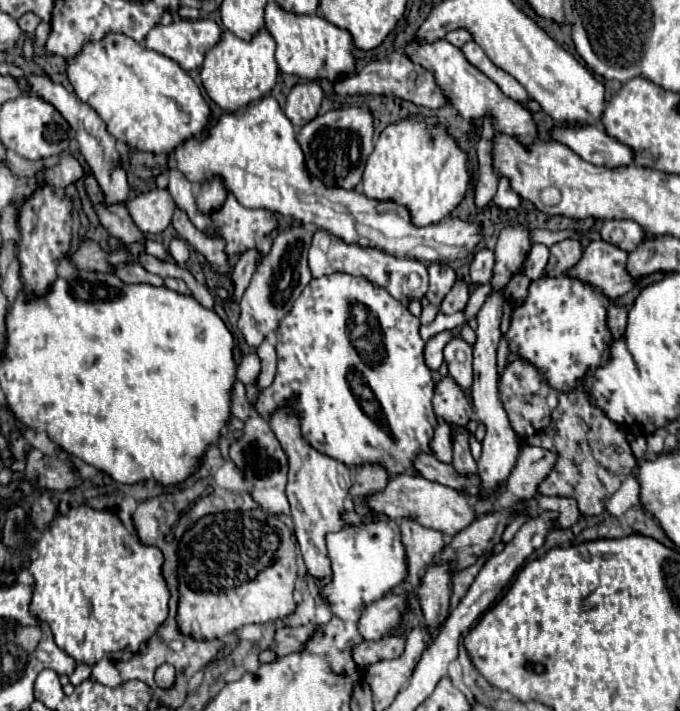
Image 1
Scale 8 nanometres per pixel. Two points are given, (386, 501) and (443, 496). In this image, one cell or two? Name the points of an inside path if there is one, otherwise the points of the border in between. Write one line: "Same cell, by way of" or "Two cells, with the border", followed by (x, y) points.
Same cell, by way of (415, 507)

